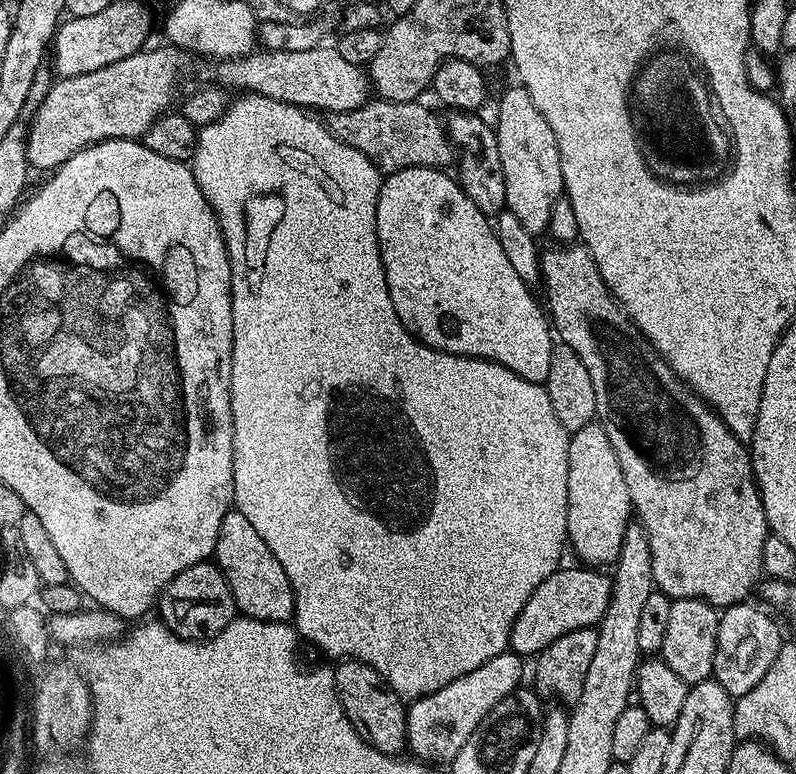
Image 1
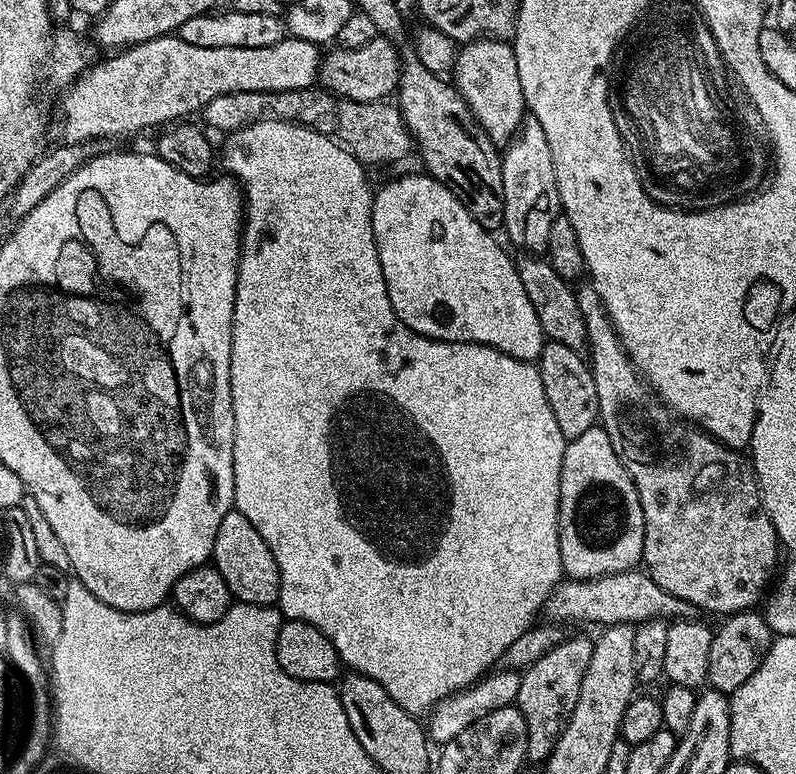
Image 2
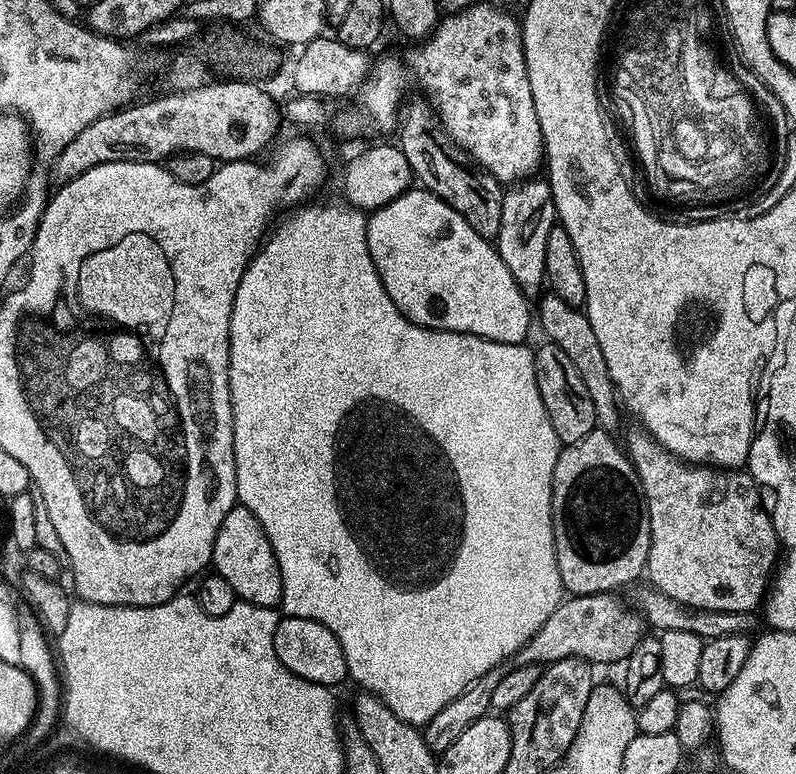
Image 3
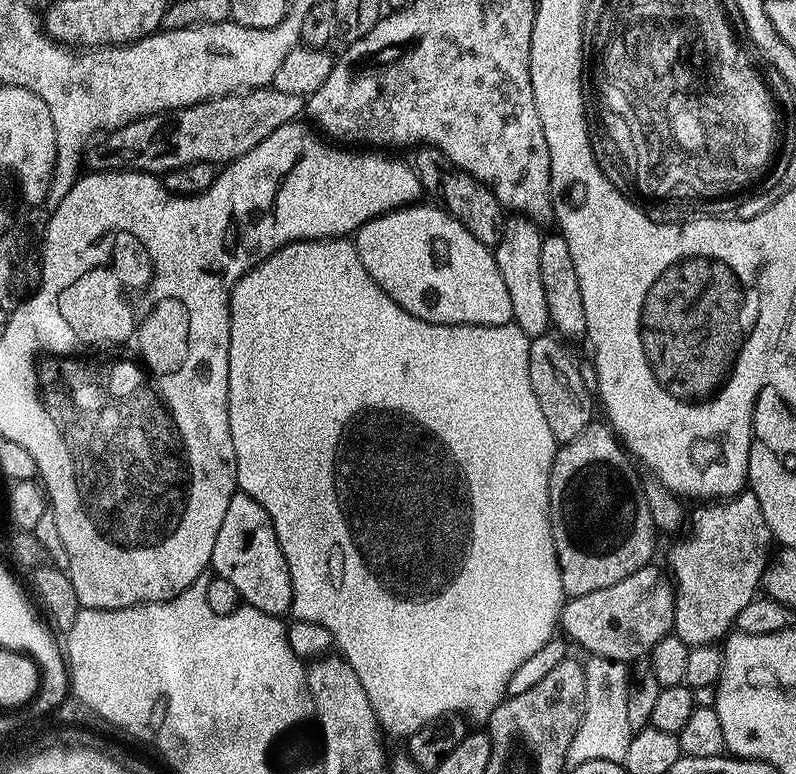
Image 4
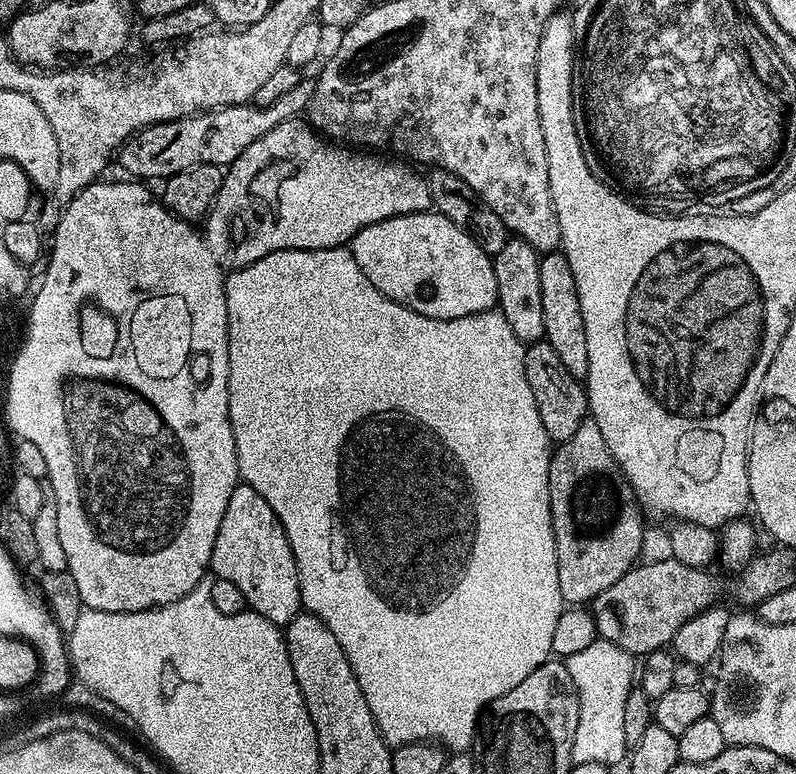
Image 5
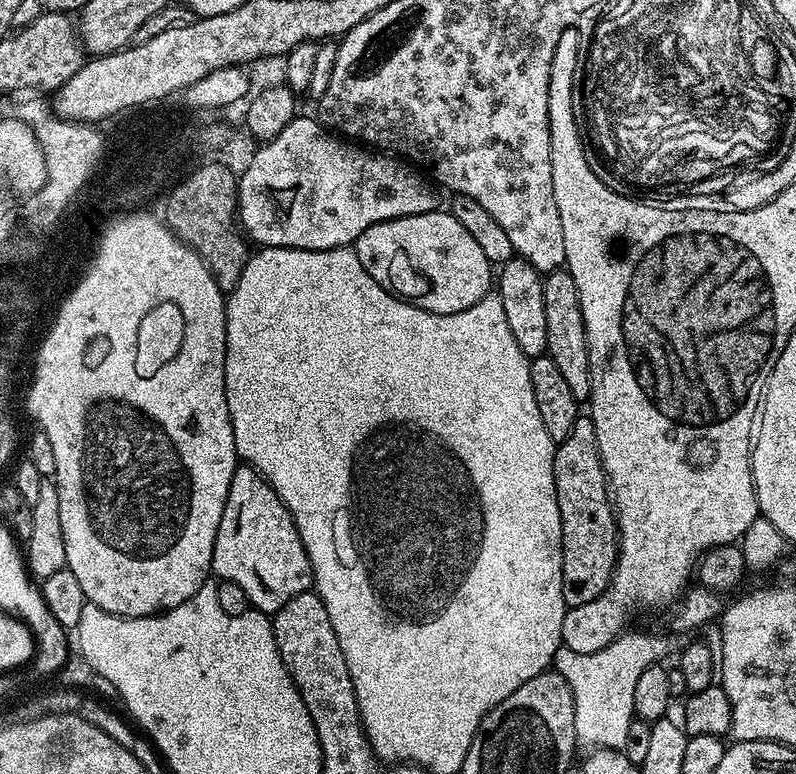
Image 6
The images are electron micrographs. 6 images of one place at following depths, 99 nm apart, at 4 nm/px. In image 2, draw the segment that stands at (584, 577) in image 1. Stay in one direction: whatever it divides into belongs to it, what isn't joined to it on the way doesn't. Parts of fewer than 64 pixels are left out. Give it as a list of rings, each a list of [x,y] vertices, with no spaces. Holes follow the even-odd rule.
[[[629,570],[603,576],[597,580],[561,579],[556,589],[548,596],[544,603],[543,615],[553,625],[566,624],[600,624],[611,626],[614,624],[638,625],[647,620],[678,620],[697,619],[698,610],[690,602],[662,590],[658,582],[654,582],[647,571]]]

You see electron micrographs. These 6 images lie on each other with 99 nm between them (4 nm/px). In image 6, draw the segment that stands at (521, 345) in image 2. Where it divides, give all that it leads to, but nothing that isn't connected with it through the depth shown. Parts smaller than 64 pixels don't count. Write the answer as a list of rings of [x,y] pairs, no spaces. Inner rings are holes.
[[[448,210],[399,216],[396,220],[372,224],[356,239],[354,251],[358,254],[358,262],[366,266],[366,274],[370,274],[378,286],[434,314],[458,314],[458,310],[474,306],[474,302],[483,298],[494,284],[493,265],[489,264],[486,254],[482,254],[478,242],[466,234],[462,222],[458,222]]]

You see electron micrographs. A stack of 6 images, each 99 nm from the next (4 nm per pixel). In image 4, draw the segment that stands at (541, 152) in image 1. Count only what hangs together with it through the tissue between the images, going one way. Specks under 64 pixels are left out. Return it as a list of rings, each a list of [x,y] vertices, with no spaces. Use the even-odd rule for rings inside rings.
[[[512,214],[503,221],[500,241],[494,245],[496,268],[500,271],[500,277],[506,286],[506,294],[510,294],[510,310],[512,311],[511,323],[522,329],[524,335],[529,338],[545,335],[550,328],[548,322],[550,310],[546,306],[546,290],[542,290],[542,270],[538,266],[541,239],[541,229],[533,224],[528,217]]]

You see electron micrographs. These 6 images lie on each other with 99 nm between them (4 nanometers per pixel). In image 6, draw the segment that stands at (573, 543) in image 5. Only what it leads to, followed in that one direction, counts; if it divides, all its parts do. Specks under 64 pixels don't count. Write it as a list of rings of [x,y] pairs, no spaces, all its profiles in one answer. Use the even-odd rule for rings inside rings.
[[[577,415],[574,430],[570,430],[570,434],[566,434],[563,442],[556,445],[554,490],[558,494],[558,514],[562,514],[562,598],[568,608],[586,606],[586,602],[594,602],[594,598],[601,596],[608,588],[616,565],[618,547],[616,513],[608,486],[608,475],[605,474],[600,461],[600,451],[591,415]]]

